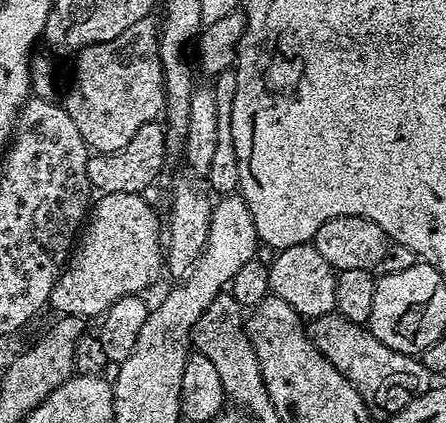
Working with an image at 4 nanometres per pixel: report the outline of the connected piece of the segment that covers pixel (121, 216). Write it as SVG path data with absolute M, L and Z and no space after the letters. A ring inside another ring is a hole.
M103 193L92 202L91 212L87 217L87 224L84 226L83 232L76 242L75 248L65 266L65 270L61 272L61 278L55 283L55 287L49 296L48 308L50 310L54 309L54 311L57 312L57 315L64 315L67 317L80 317L82 319L88 319L88 317L100 318L119 299L123 299L126 295L144 294L146 292L144 289L147 288L148 285L156 283L157 276L160 275L161 269L163 273L163 237L162 234L161 237L157 234L160 229L162 232L163 223L162 220L160 223L157 219L156 211L144 201L145 199L146 198L140 193Z

